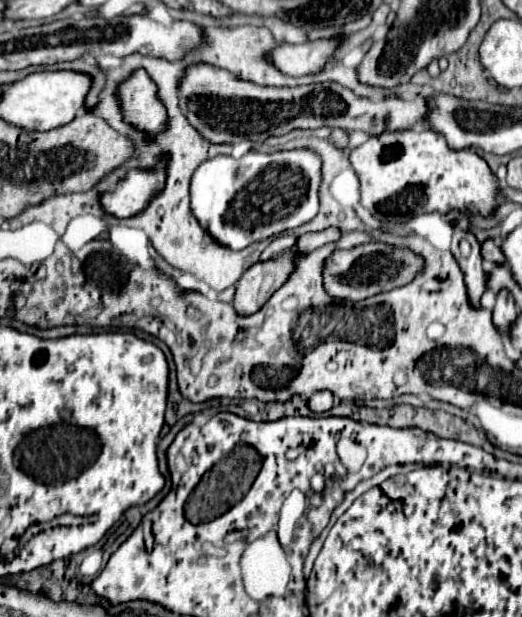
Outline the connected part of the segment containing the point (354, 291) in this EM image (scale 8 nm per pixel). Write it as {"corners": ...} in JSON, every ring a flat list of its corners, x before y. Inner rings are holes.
{"corners":[[365,243,359,247,353,247,349,251,335,251,327,259,325,269,325,291,335,299,349,299,349,301,363,301,367,297,387,293,391,289,403,287,411,283,419,273,425,269,425,259,411,249,387,245,387,243]]}

